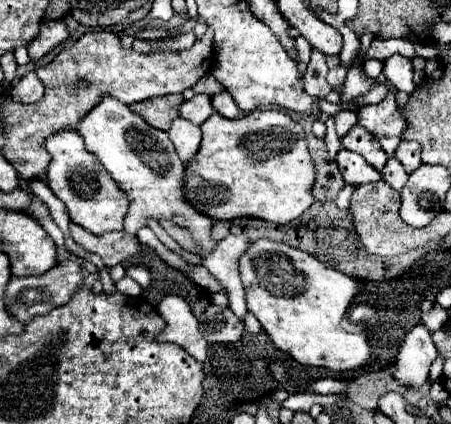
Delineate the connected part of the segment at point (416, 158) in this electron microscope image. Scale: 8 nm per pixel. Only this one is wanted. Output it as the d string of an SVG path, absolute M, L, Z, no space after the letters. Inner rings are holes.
M401 141L395 151L395 159L401 161L407 173L413 173L421 165L421 145L417 141Z

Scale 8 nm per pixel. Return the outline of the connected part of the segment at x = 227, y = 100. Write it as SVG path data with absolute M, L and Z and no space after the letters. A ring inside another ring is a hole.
M217 93L211 97L211 105L217 113L221 113L223 117L241 117L241 109L237 109L237 105L233 103L233 97L229 97L229 93Z

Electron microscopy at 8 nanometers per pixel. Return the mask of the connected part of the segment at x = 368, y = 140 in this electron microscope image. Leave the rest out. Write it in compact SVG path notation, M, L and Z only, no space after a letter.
M355 125L345 137L341 137L341 143L345 149L363 155L369 161L369 165L373 165L377 171L383 169L383 165L387 161L387 153L381 149L379 141L373 139L365 127Z

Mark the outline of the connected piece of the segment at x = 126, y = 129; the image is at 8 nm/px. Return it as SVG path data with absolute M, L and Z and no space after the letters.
M105 97L105 101L101 101L95 109L91 109L81 119L81 125L77 127L77 131L83 135L87 151L97 157L97 161L115 179L117 187L125 193L125 197L129 201L129 211L125 215L125 231L129 235L135 235L143 225L147 225L149 219L157 219L157 221L159 219L171 219L177 225L181 225L183 229L189 229L189 233L193 233L193 237L197 239L197 243L203 245L205 255L213 251L215 241L211 239L211 219L207 215L199 213L185 199L185 193L181 189L185 185L185 163L177 157L175 147L173 147L173 143L171 143L171 139L169 139L169 135L165 131L153 129L151 125L147 125L145 121L141 121L141 117L137 117L135 113L131 113L127 105L121 105L119 101L113 101L111 97Z

